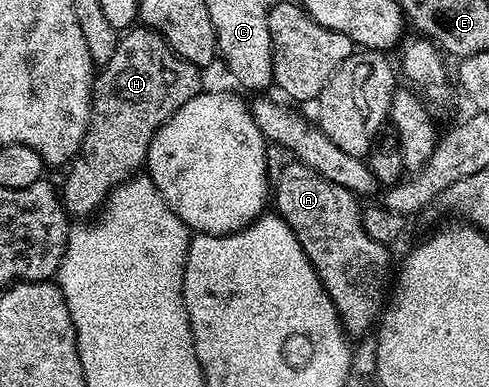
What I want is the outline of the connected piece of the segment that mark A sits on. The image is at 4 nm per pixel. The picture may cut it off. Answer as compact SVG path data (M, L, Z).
M293 160L290 161L290 163L290 166L287 167L286 170L278 176L278 178L277 175L275 178L275 202L277 198L277 206L275 206L276 213L280 214L282 220L289 225L291 232L295 232L295 236L299 240L299 244L303 248L303 252L311 260L311 264L315 268L315 272L323 284L323 288L327 292L327 296L331 296L331 300L337 309L337 314L341 317L341 324L345 327L346 334L356 336L356 334L367 333L369 329L370 333L370 331L378 325L379 319L387 306L387 290L385 294L385 281L387 281L388 278L391 278L391 270L389 274L389 254L385 251L388 250L386 243L376 242L375 240L371 240L371 236L367 236L367 232L361 223L362 207L360 205L357 206L357 202L359 202L358 195L352 194L350 190L343 188L339 184L335 184L331 180L327 180L319 172L315 172L309 166L304 166L302 162Z

